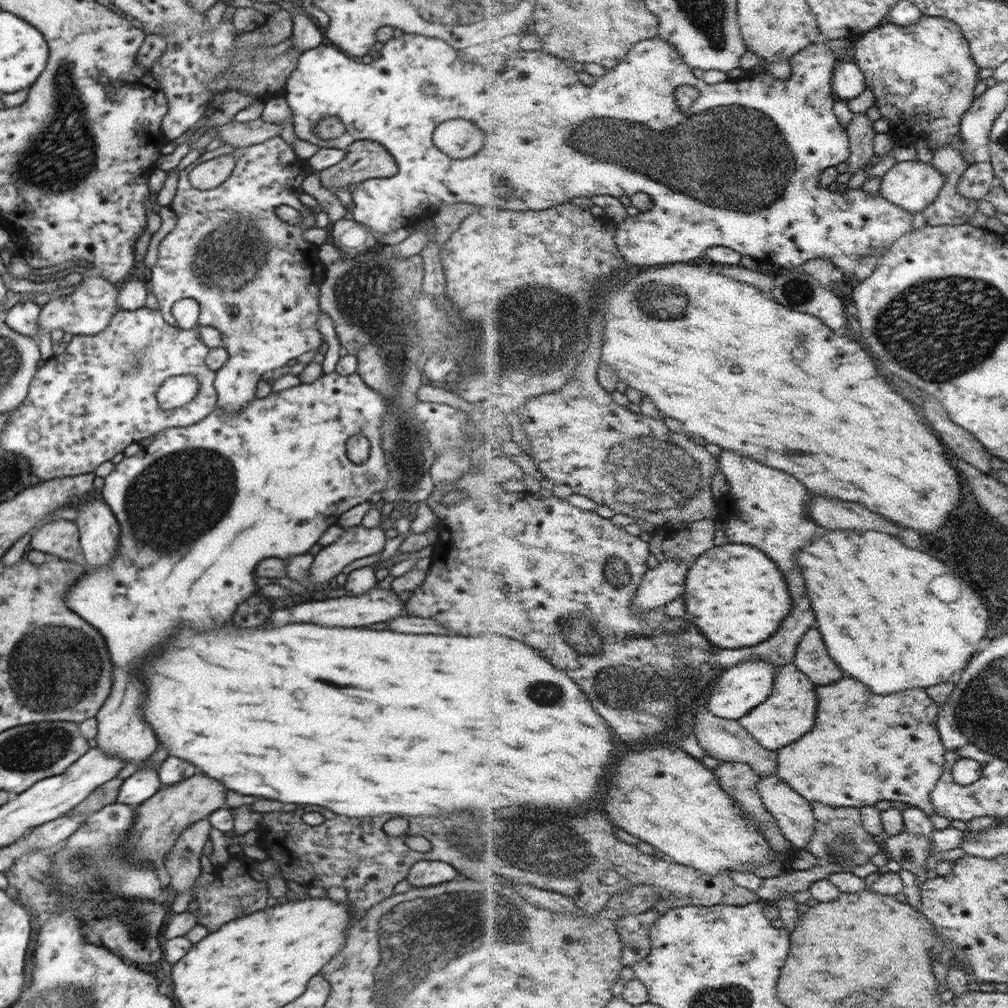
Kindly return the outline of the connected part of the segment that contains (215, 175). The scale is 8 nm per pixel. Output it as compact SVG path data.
M232 153L216 156L193 168L188 173L188 180L192 186L196 186L200 190L215 189L216 186L229 179L236 161L236 156Z

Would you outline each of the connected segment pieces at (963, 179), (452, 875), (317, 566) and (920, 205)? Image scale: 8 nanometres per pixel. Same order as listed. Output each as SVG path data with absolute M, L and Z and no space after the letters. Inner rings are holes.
M989 162L972 163L963 172L957 184L957 191L966 198L980 200L986 198L997 178Z
M421 860L415 862L407 874L409 884L415 887L434 887L455 880L459 872L447 862Z
M358 524L347 528L334 544L322 547L315 555L309 568L310 583L329 581L351 562L382 552L386 539L384 530L379 527L368 529Z
M902 161L882 179L880 193L906 210L919 213L935 201L947 178L932 164Z

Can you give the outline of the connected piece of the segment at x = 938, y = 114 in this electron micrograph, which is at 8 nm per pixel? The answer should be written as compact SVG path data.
M924 15L920 19L920 22L917 22L912 26L904 26L902 24L896 24L894 21L887 20L881 26L876 27L870 32L865 32L862 35L856 34L853 39L852 44L854 47L851 52L851 57L860 63L862 70L866 73L867 83L869 84L868 87L873 87L874 92L876 93L876 106L882 113L882 117L889 120L889 123L891 124L890 132L894 134L897 143L913 144L916 146L919 140L928 140L928 146L931 148L932 152L934 152L937 148L948 145L956 148L956 150L959 150L963 154L965 144L962 137L962 118L963 114L971 108L972 101L975 101L974 87L978 82L980 67L975 63L974 56L970 51L970 42L963 34L962 28L960 28L960 26L958 26L955 22L952 22L951 19Z

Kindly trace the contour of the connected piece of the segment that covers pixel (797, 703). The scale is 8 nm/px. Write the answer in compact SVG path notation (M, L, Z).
M795 662L779 667L772 696L739 721L766 747L780 751L814 730L818 720L816 684Z

